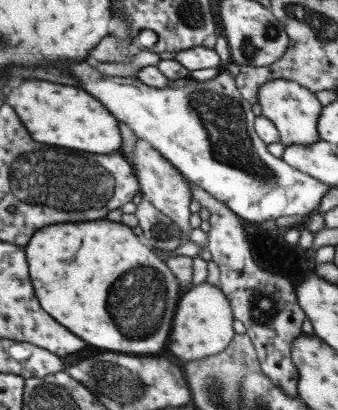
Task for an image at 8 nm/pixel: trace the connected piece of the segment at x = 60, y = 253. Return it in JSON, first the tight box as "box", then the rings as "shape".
{"box":[24,219,180,355],"shape":[[[104,219],[48,225],[32,235],[24,251],[30,267],[30,279],[44,311],[86,343],[106,351],[136,355],[158,353],[166,345],[180,298],[179,282],[166,267],[166,262],[159,259],[149,244],[144,247],[130,227]]]}

